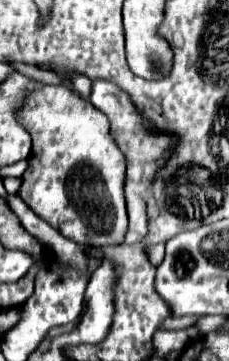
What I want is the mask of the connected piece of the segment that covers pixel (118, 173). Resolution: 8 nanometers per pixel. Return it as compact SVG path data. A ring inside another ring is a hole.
M45 86L45 92L37 92L29 104L21 110L21 124L29 128L33 136L33 152L29 168L23 174L21 200L45 222L49 222L65 238L101 248L121 244L127 232L127 208L125 208L125 156L117 148L109 132L109 120L89 104L89 100L79 98L69 88Z

